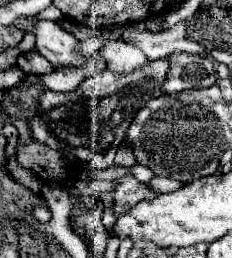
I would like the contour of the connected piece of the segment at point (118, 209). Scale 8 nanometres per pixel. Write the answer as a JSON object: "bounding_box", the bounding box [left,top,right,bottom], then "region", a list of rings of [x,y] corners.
{"bounding_box":[113,175,157,215],"region":[[[133,175],[121,177],[115,181],[115,189],[113,189],[113,211],[115,215],[123,215],[123,211],[127,211],[127,207],[135,207],[135,203],[143,201],[143,199],[153,199],[157,195],[157,191],[153,191],[151,185],[137,181]]]}

